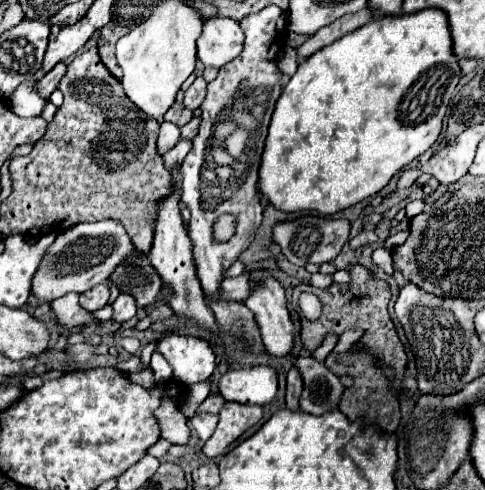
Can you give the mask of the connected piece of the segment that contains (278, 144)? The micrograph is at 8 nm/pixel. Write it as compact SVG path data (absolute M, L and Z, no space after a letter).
M420 10L416 14L408 16L394 16L394 18L374 18L366 26L358 28L352 34L342 36L340 40L332 42L330 46L318 50L308 60L304 60L296 74L290 78L286 88L282 90L282 96L276 102L268 136L264 142L264 152L260 160L258 170L258 194L266 204L272 204L274 208L282 212L318 212L320 216L334 216L336 212L342 212L344 208L350 208L358 202L362 202L368 196L374 196L380 192L396 172L400 172L406 164L410 164L414 158L418 158L422 152L426 152L440 136L442 120L446 114L446 108L450 104L452 92L460 80L460 66L456 56L452 56L452 38L448 32L448 18L440 10Z

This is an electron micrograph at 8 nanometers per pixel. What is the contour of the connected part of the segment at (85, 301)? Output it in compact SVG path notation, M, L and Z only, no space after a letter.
M98 284L94 286L92 290L80 294L80 306L86 308L88 312L94 312L94 310L100 310L102 306L106 306L108 302L108 296L110 296L110 290L106 284Z

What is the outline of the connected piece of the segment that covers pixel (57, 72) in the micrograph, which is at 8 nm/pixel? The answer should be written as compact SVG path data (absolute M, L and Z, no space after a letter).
M64 62L56 64L56 66L38 82L38 92L40 92L40 96L48 100L50 94L58 88L58 84L60 84L60 80L62 80L64 74L66 74L66 64L64 64Z

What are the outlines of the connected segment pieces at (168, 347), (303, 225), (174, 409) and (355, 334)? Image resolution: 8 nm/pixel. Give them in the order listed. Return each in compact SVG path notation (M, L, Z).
M168 336L166 340L160 340L154 350L168 360L174 370L174 378L188 386L208 380L216 366L212 348L200 338Z
M302 216L294 222L282 222L274 226L274 242L280 246L282 254L296 266L306 266L308 262L324 264L332 262L342 246L348 242L350 222L344 218L318 218L318 216Z
M164 398L160 408L154 412L154 418L158 420L160 426L160 436L172 444L186 444L190 438L190 430L186 426L186 418L178 410L178 406L170 400Z
M347 331L340 336L340 339L333 349L334 353L345 353L349 351L351 346L358 342L360 338L363 336L363 332L359 331Z

